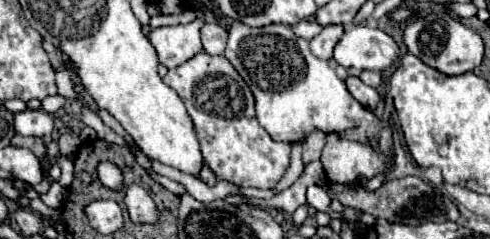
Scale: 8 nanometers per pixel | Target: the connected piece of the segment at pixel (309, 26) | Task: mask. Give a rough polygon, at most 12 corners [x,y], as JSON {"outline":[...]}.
{"outline":[[315,17],[295,23],[295,35],[309,41],[323,29]]}

